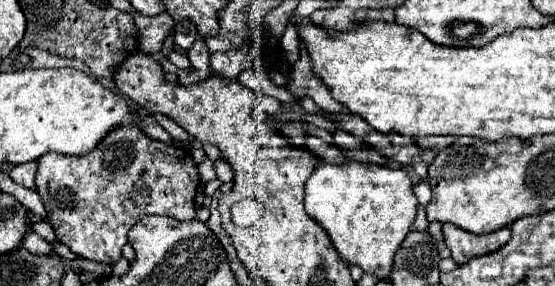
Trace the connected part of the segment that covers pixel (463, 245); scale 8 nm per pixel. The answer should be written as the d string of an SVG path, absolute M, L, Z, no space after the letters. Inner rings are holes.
M443 224L445 244L453 254L453 260L457 264L465 264L475 256L489 254L491 250L499 250L505 246L511 238L511 228L503 226L503 230L497 230L493 234L469 234L453 224Z

